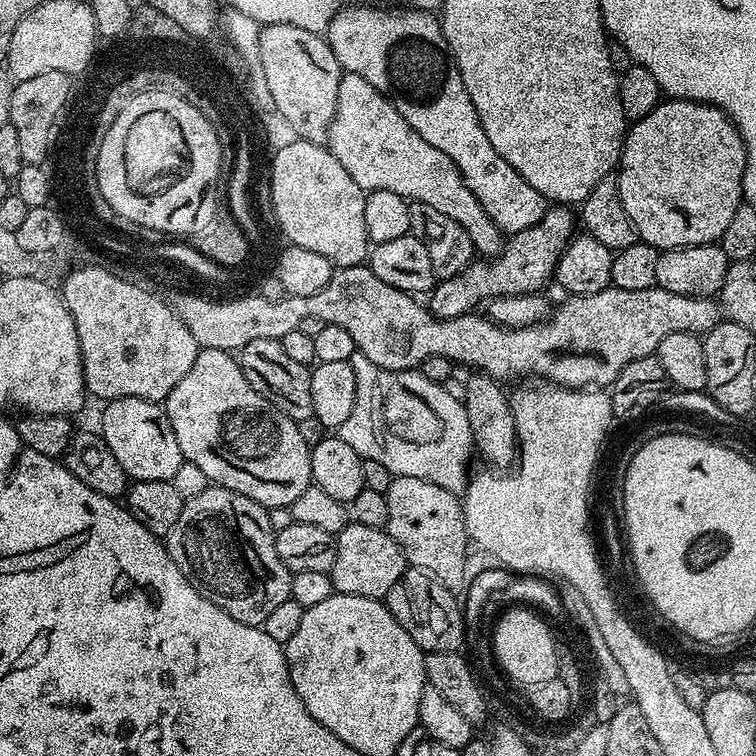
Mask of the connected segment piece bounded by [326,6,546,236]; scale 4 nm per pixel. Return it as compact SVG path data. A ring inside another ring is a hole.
M345 6L338 12L333 12L328 21L326 39L334 58L338 58L341 69L350 74L358 74L358 78L366 78L374 90L378 90L406 122L430 146L435 146L458 166L470 194L482 204L482 210L498 226L498 230L508 236L518 234L522 230L530 230L542 218L546 201L494 146L490 146L490 138L486 138L486 130L482 130L478 110L474 110L474 102L470 102L470 94L466 94L466 86L462 86L462 74L458 74L456 64L448 55L448 43L439 19L433 13L422 8L405 6L401 12L391 12L388 8L351 8Z

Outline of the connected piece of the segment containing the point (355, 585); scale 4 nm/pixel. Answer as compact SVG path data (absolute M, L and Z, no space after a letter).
M348 523L335 533L336 553L331 570L332 587L341 596L361 596L371 600L383 601L390 586L402 578L406 570L404 552L383 528L358 526Z

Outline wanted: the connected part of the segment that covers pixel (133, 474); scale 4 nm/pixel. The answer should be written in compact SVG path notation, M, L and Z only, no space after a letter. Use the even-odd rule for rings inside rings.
M118 398L103 405L104 413L100 416L98 431L103 436L106 446L114 450L118 466L126 470L133 481L172 480L178 466L182 466L184 455L174 438L174 430L168 421L167 411L155 400L142 398Z

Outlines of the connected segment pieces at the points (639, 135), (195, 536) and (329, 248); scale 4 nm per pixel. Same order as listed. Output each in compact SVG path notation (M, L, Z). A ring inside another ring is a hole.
M675 98L661 99L660 105L646 118L635 121L624 133L624 149L620 155L618 171L615 173L618 190L622 198L622 206L636 228L637 237L643 243L661 250L666 248L685 248L699 244L714 244L726 230L730 218L734 218L734 210L742 203L744 194L744 171L746 170L746 146L742 142L742 134L737 130L736 123L720 108L713 104L704 104L701 100L677 100Z
M210 486L202 494L184 501L184 509L178 514L178 522L174 522L174 530L167 534L166 547L178 570L182 570L200 595L226 610L230 618L238 618L238 622L262 626L278 605L290 599L292 573L282 558L278 558L276 534L270 526L268 509L234 490Z
M292 138L277 150L270 165L270 177L272 208L279 231L288 244L315 250L330 258L336 268L349 268L367 261L370 241L366 230L366 193L324 144Z

